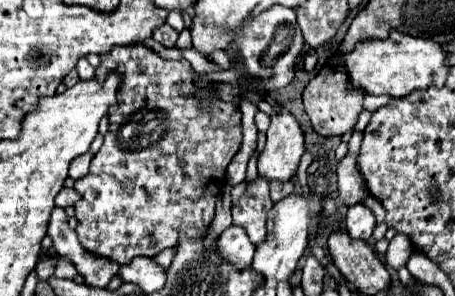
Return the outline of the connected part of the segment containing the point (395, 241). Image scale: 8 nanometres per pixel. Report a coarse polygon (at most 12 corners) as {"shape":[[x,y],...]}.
{"shape":[[406,234],[390,240],[386,262],[400,270],[412,254],[412,242]]}

